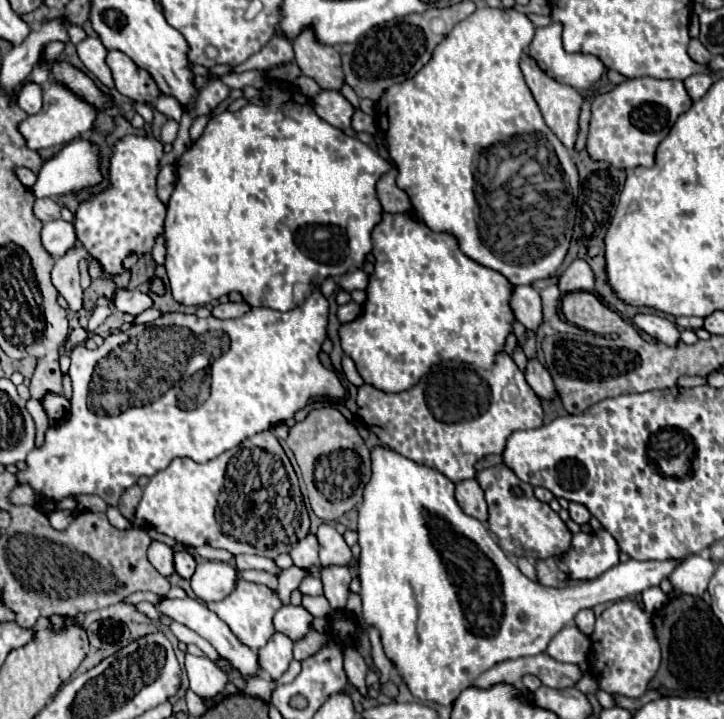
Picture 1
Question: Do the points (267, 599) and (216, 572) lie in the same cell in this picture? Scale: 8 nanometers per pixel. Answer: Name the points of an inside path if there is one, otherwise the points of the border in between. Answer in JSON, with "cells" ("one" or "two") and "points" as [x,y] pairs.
{"cells":"two","points":[[208,605],[211,602],[222,601],[222,599],[225,599],[226,597],[228,597],[228,595],[231,595],[232,591],[235,591],[236,583]]}

